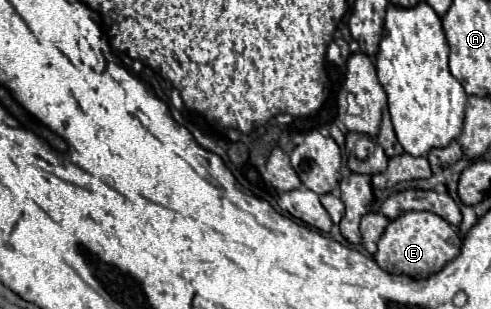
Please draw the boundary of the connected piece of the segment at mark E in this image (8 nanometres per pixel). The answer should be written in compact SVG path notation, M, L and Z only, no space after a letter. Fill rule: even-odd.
M404 212L402 216L398 216L398 220L392 220L386 226L378 242L378 252L374 254L374 260L386 272L408 274L408 276L428 276L432 272L438 272L448 260L458 256L460 244L462 244L460 234L456 234L456 230L438 214Z

